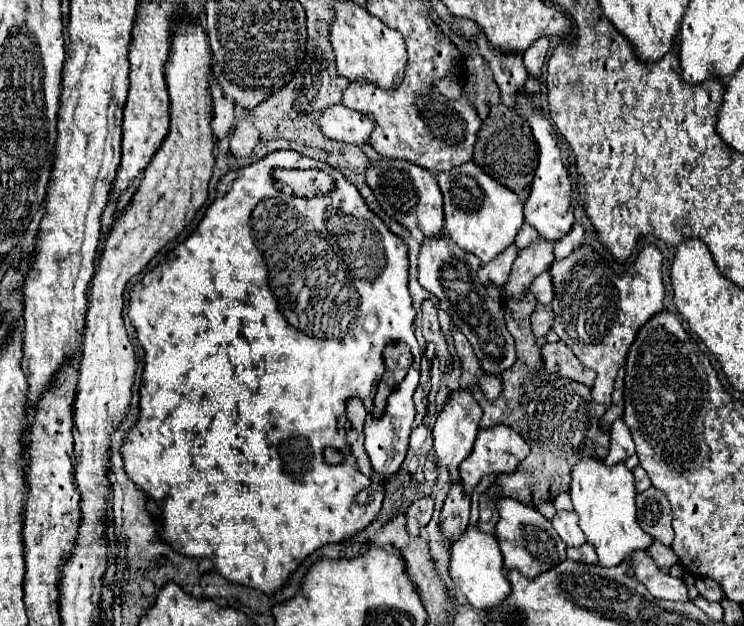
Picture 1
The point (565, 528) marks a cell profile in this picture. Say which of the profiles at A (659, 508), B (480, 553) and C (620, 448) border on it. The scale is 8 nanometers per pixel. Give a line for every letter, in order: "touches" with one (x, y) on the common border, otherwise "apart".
A: apart
B: apart
C: apart

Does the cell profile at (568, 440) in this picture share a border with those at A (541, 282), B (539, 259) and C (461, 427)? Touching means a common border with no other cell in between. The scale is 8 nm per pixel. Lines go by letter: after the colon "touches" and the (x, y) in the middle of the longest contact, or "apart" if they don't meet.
A: touches (533, 295)
B: touches (514, 299)
C: touches (481, 409)

